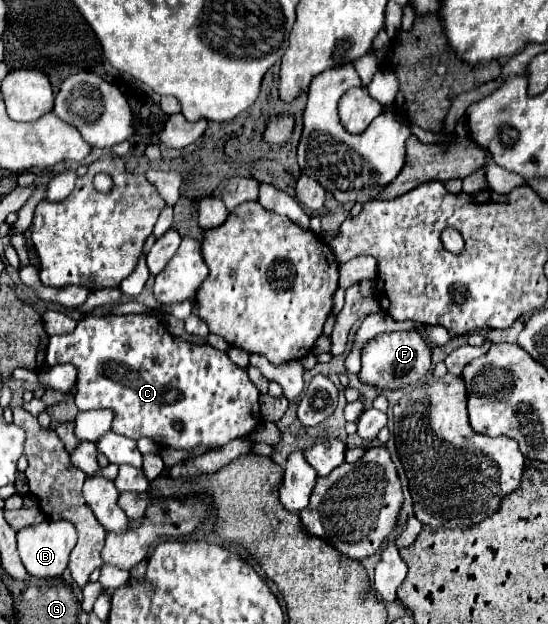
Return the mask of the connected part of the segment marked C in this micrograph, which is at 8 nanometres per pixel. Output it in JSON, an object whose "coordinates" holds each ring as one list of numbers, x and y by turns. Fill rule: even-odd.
{"coordinates":[[91,315,91,317,83,317,79,321,79,325,75,327,73,333,67,335,57,335,49,339,49,347,47,347,47,363,49,365,57,365,57,363,73,363,79,369,79,381,77,381,77,393,75,393,75,405,79,411,91,411,91,409,113,409,115,411,115,421,113,421,113,431,119,435,125,435,129,439,141,439,141,437,149,437,153,441,157,441,163,447,169,449,183,449,183,451,193,451,197,447,207,447,209,451,213,449,221,449,223,445,227,445,233,439,239,437,247,437,251,435,261,423,261,405,259,405,259,391,255,389,255,385,247,379,247,371,237,367,235,363,231,363,231,359,227,357,225,351,213,349,211,345,193,345,181,337,173,337,161,323,159,319,151,317,151,315]]}

